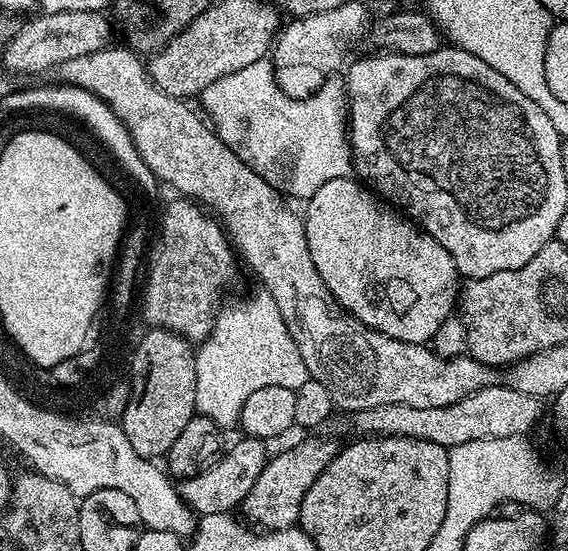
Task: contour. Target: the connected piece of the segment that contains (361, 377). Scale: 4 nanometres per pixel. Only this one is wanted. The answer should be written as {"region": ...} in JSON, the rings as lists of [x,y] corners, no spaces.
{"region":[[[122,45],[119,51],[114,50],[72,57],[56,68],[57,78],[63,84],[87,90],[107,103],[112,113],[127,127],[131,142],[159,184],[166,186],[167,183],[178,190],[175,192],[179,196],[216,211],[214,213],[224,226],[241,262],[254,270],[255,277],[262,282],[259,283],[261,290],[269,293],[272,301],[276,301],[276,309],[280,309],[280,317],[284,317],[284,325],[288,325],[288,333],[292,333],[292,341],[296,341],[300,357],[304,357],[310,378],[320,381],[324,389],[328,389],[330,402],[335,408],[343,407],[349,413],[357,413],[380,405],[403,403],[412,405],[412,409],[432,409],[452,405],[485,387],[499,386],[499,372],[471,359],[469,354],[453,357],[437,355],[429,346],[390,339],[384,333],[364,325],[355,315],[347,315],[332,297],[324,281],[320,281],[320,273],[316,273],[316,267],[312,265],[303,216],[299,212],[297,215],[282,200],[281,193],[270,184],[273,182],[267,176],[256,174],[251,167],[244,165],[244,161],[240,161],[240,157],[236,157],[236,153],[232,153],[232,149],[228,149],[228,145],[221,143],[204,122],[203,116],[189,107],[189,102],[172,97],[155,86],[143,60],[138,60],[141,59],[139,52],[130,50],[126,45]]]}

